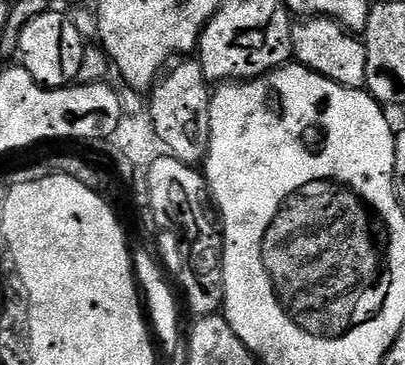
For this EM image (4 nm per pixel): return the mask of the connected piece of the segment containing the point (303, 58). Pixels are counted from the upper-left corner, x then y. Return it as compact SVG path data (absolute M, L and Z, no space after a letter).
M320 16L300 23L291 32L294 61L350 90L364 89L367 84L367 44L362 37L356 36L332 18Z

